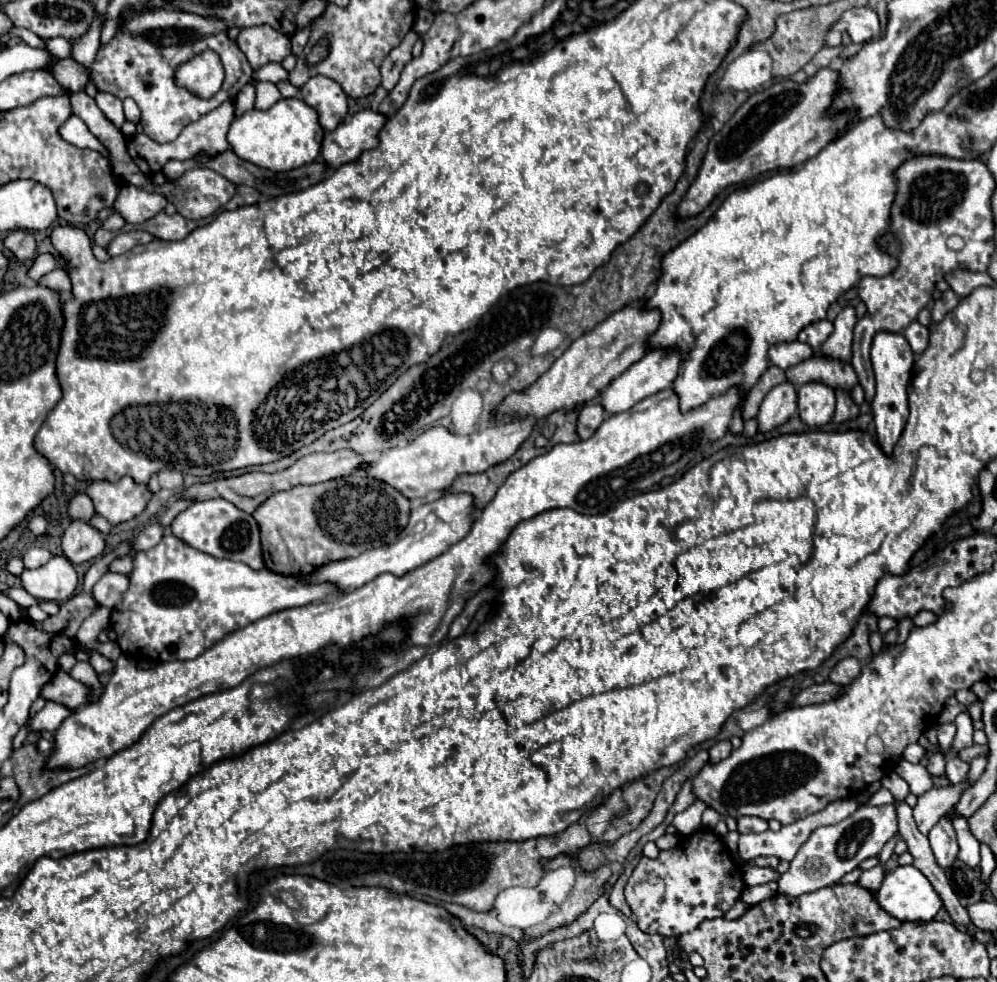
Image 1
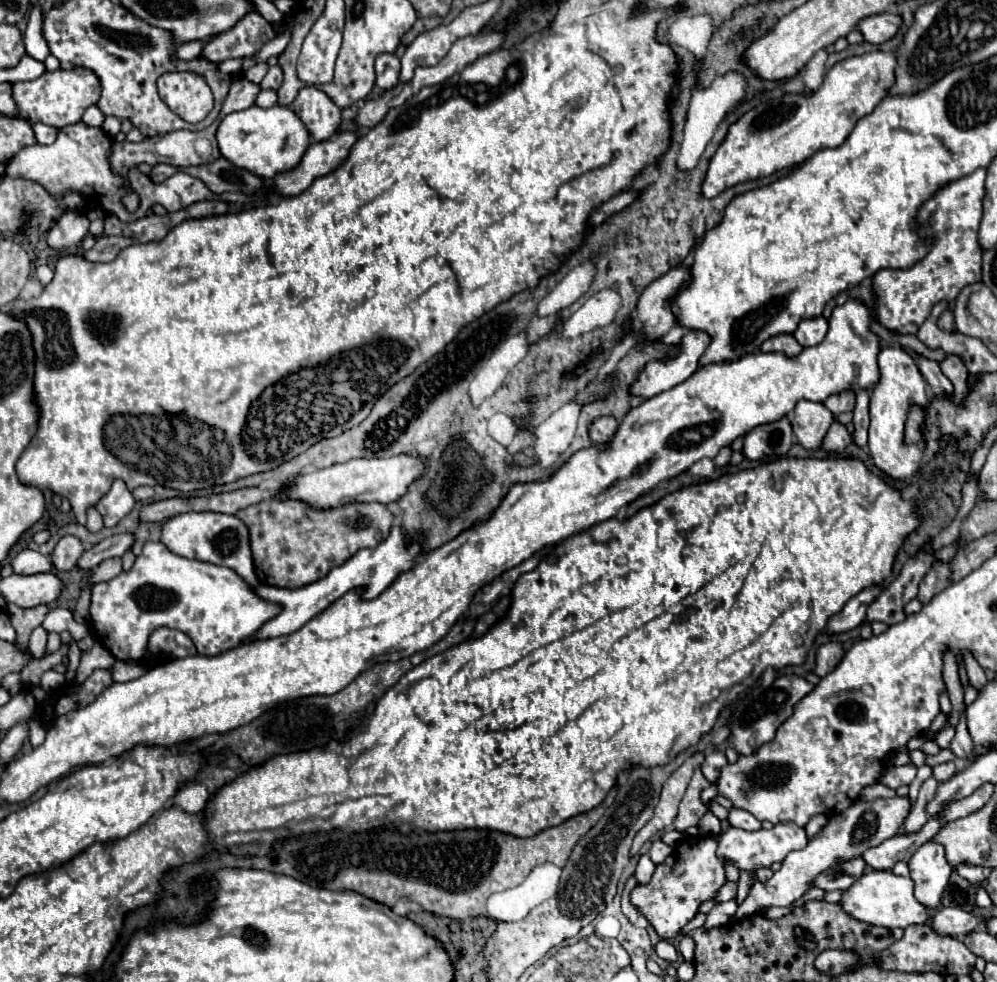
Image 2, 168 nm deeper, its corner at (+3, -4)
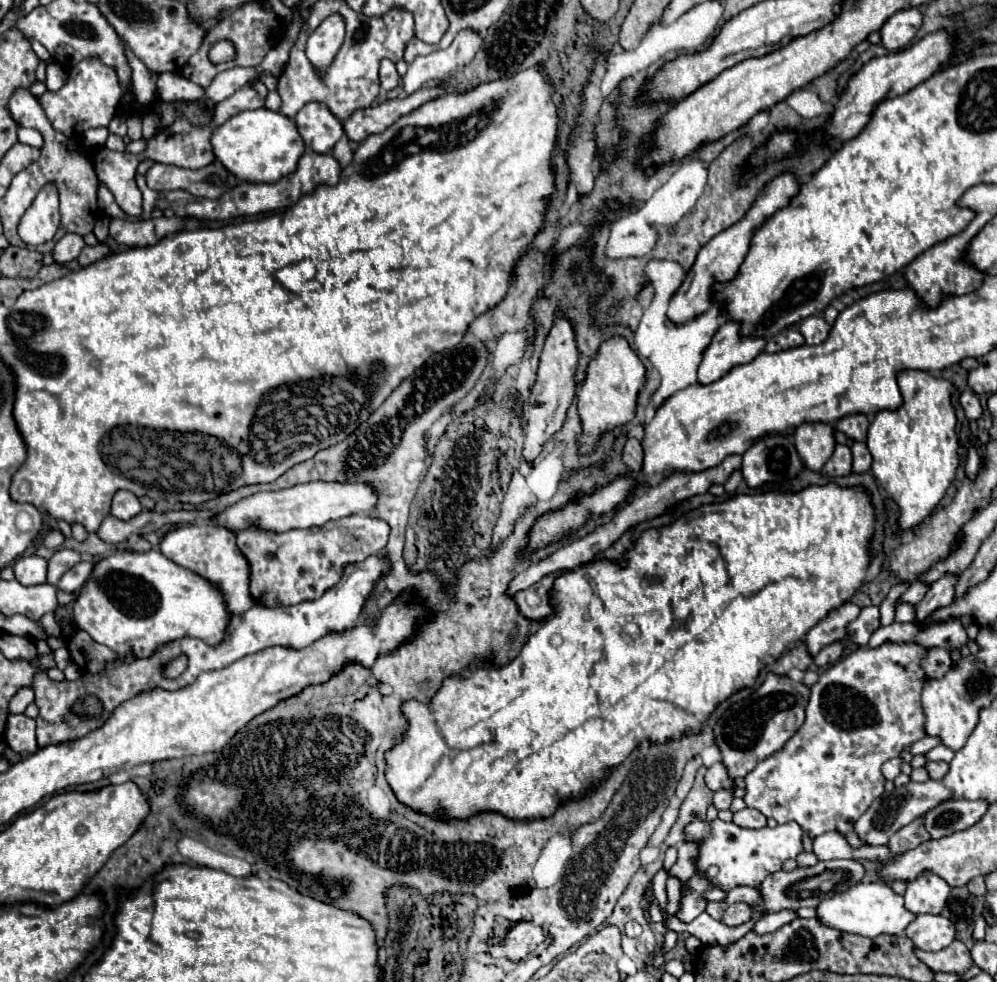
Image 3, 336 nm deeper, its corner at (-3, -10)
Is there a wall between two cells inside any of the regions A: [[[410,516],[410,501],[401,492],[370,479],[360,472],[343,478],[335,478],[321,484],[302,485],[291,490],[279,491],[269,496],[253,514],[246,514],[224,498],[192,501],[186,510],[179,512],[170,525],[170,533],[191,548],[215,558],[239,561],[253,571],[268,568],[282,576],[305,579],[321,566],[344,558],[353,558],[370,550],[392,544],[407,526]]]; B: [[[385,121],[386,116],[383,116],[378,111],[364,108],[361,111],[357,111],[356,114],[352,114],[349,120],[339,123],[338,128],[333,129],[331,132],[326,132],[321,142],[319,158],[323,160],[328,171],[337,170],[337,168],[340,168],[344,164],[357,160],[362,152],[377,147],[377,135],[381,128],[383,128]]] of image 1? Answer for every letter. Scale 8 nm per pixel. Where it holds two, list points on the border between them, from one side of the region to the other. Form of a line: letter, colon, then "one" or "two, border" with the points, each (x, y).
A: two, border (252, 514), (258, 526), (262, 562), (265, 567)
B: one

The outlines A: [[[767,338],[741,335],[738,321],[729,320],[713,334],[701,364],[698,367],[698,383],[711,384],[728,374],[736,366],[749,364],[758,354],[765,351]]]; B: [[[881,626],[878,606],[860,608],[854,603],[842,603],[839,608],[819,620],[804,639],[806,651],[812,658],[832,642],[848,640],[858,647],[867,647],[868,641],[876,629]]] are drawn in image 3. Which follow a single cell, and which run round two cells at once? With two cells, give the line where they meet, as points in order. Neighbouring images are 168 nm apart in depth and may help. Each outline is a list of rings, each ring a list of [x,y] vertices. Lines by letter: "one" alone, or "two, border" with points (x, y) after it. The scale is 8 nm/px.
A: one
B: two, border (861, 608), (846, 626), (846, 637), (848, 639)

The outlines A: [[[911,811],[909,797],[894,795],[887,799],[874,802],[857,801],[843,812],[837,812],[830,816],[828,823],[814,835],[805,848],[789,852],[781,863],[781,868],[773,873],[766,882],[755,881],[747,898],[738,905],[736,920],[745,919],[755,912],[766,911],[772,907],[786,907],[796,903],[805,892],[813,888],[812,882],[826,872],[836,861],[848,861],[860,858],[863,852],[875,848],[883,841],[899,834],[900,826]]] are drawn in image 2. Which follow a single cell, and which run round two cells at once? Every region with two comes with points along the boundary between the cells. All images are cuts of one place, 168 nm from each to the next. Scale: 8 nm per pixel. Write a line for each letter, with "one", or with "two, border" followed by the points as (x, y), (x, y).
A: one

